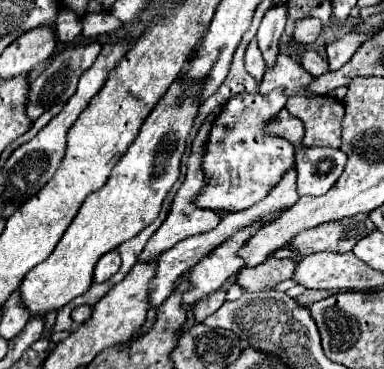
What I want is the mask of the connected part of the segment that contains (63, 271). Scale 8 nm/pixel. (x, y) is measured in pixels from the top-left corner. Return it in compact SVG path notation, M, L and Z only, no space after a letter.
M180 74L178 81L172 83L168 93L140 127L136 141L112 169L106 185L92 193L92 197L88 197L88 201L80 207L52 255L30 269L22 279L18 289L20 303L30 311L30 317L58 311L88 291L98 259L120 247L124 241L136 237L136 233L146 229L158 217L164 197L180 177L180 157L186 149L186 139L198 113L196 99L189 97L180 103L182 93L200 95L202 83L198 81L194 85L184 85L183 74Z

